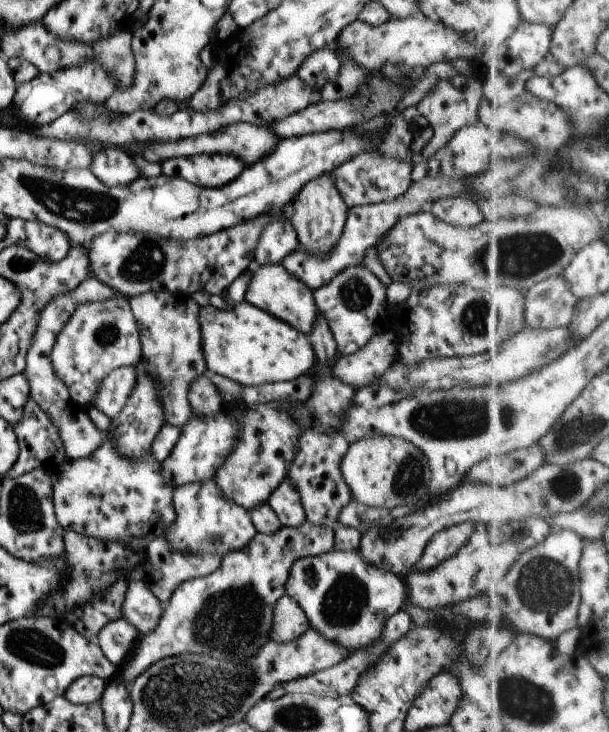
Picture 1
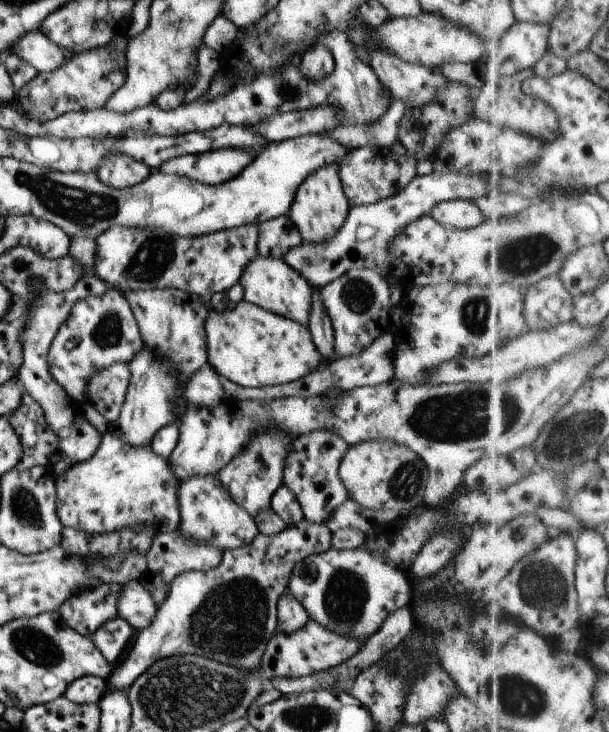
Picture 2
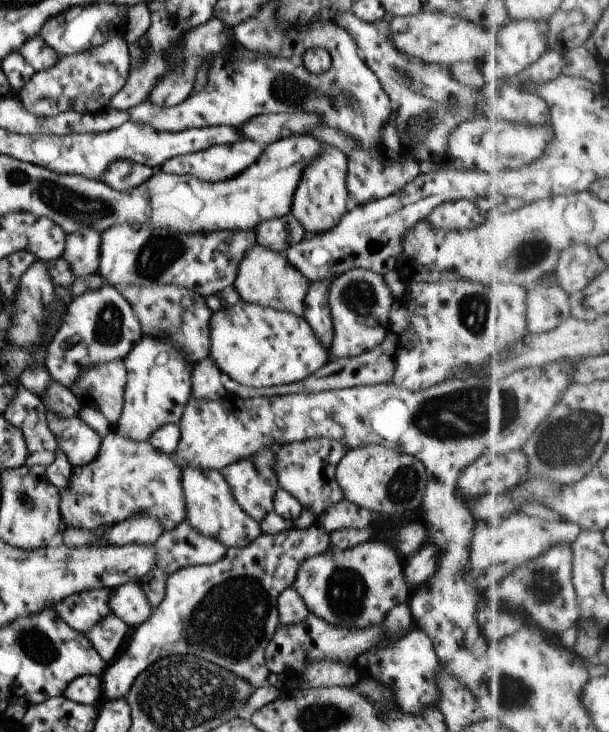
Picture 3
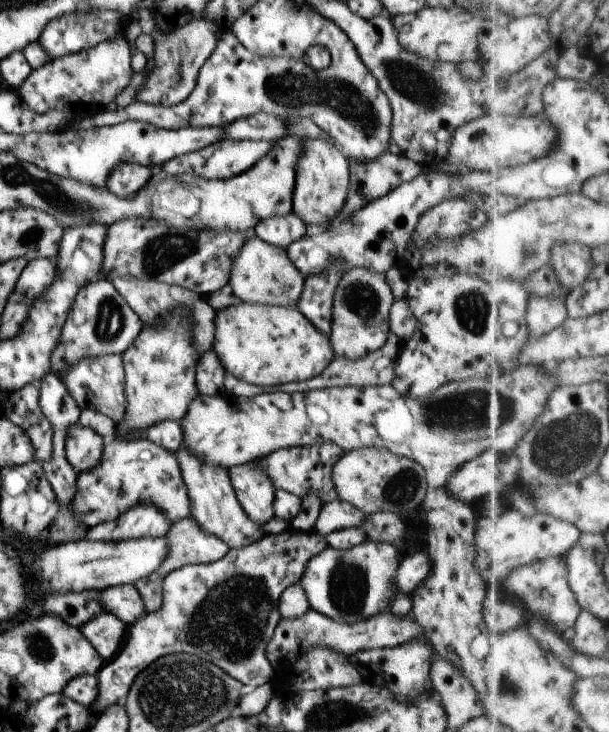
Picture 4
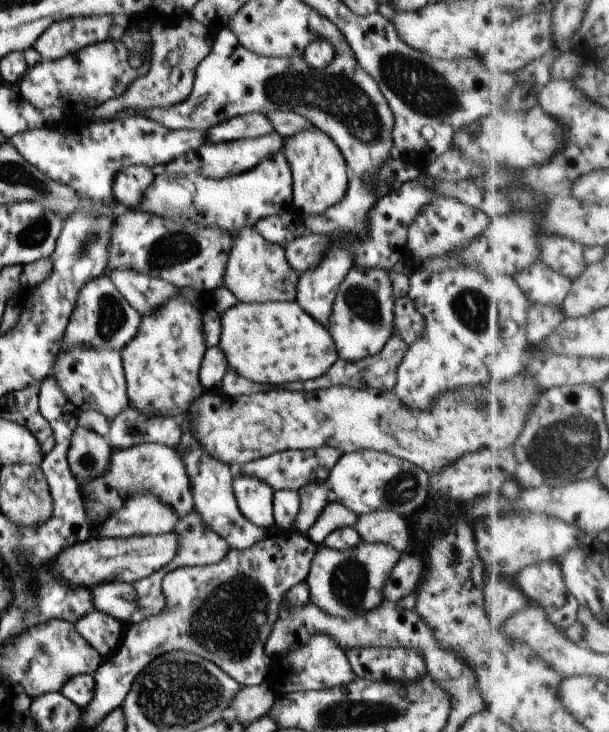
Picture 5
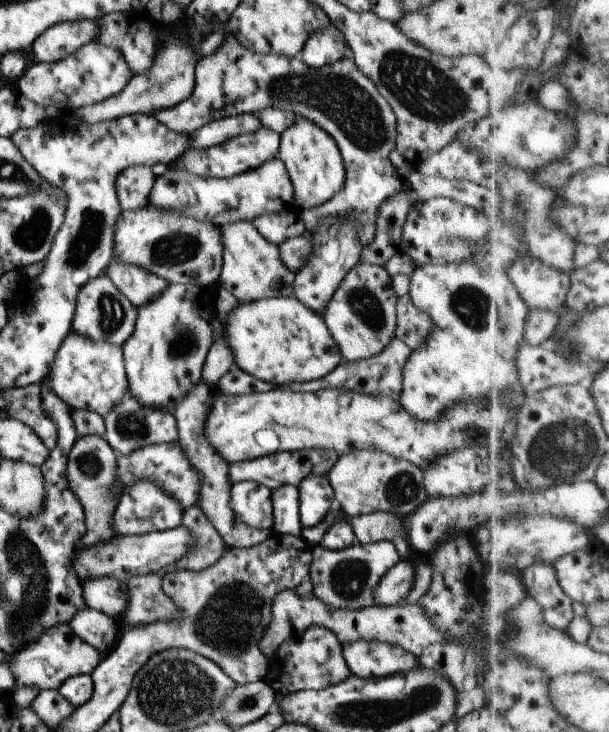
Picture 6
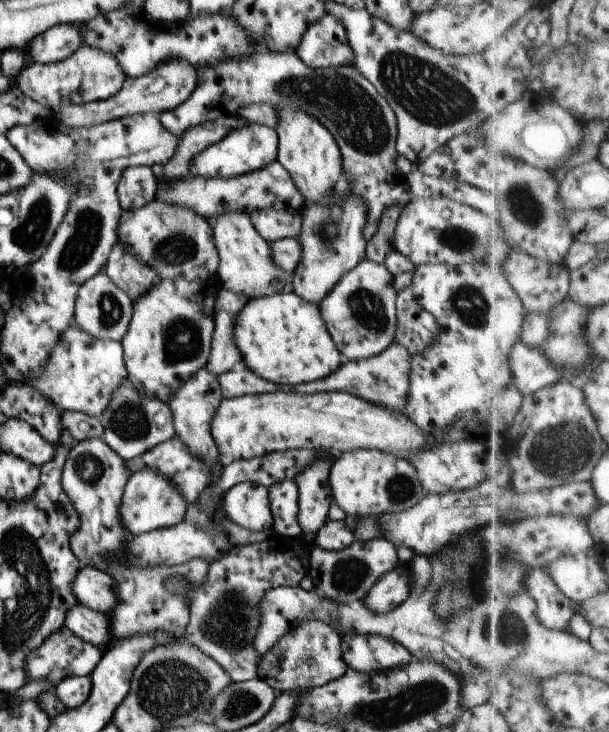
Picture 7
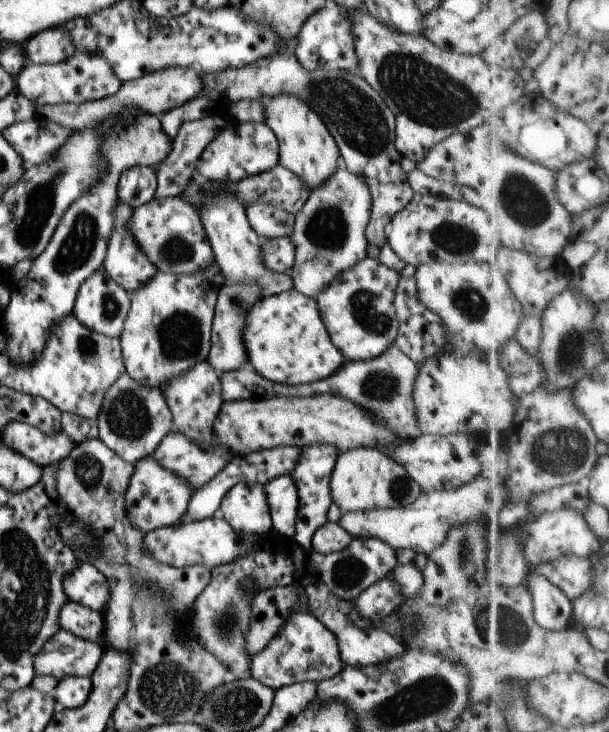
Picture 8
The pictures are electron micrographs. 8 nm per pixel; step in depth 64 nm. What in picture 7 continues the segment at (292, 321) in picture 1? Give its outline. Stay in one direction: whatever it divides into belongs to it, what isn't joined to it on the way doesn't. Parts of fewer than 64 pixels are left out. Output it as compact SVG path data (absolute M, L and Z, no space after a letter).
M236 210L230 214L220 214L209 223L212 242L218 252L217 276L223 289L248 296L249 300L293 292L293 274L284 272L272 262L270 243L254 229L248 213Z

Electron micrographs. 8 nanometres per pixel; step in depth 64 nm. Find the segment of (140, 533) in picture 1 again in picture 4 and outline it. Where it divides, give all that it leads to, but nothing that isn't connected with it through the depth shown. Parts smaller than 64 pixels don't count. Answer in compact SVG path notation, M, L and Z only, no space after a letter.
M114 439L105 443L102 459L87 471L77 473L71 500L73 513L87 528L116 520L134 505L154 505L174 524L187 519L191 502L177 455L146 439Z

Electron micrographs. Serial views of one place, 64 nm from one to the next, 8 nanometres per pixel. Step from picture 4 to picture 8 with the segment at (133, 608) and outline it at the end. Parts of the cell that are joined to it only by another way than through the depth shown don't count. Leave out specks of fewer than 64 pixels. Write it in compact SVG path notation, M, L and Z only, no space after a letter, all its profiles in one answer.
M80 564L76 570L66 574L62 590L69 601L88 606L102 612L110 600L108 580L92 564Z

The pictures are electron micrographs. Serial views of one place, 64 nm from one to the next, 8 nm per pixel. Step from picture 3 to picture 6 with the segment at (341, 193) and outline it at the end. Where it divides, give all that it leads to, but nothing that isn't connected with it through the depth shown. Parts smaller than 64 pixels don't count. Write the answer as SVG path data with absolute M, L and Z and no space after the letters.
M297 117L290 128L280 134L280 149L276 158L283 162L294 188L294 200L299 209L324 205L343 190L346 170L332 136L308 118Z

